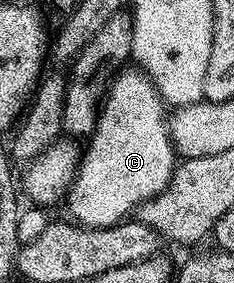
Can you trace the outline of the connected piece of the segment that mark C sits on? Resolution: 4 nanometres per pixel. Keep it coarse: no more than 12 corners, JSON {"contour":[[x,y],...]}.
{"contour":[[122,68],[67,194],[68,216],[112,229],[179,164],[167,105]]}

